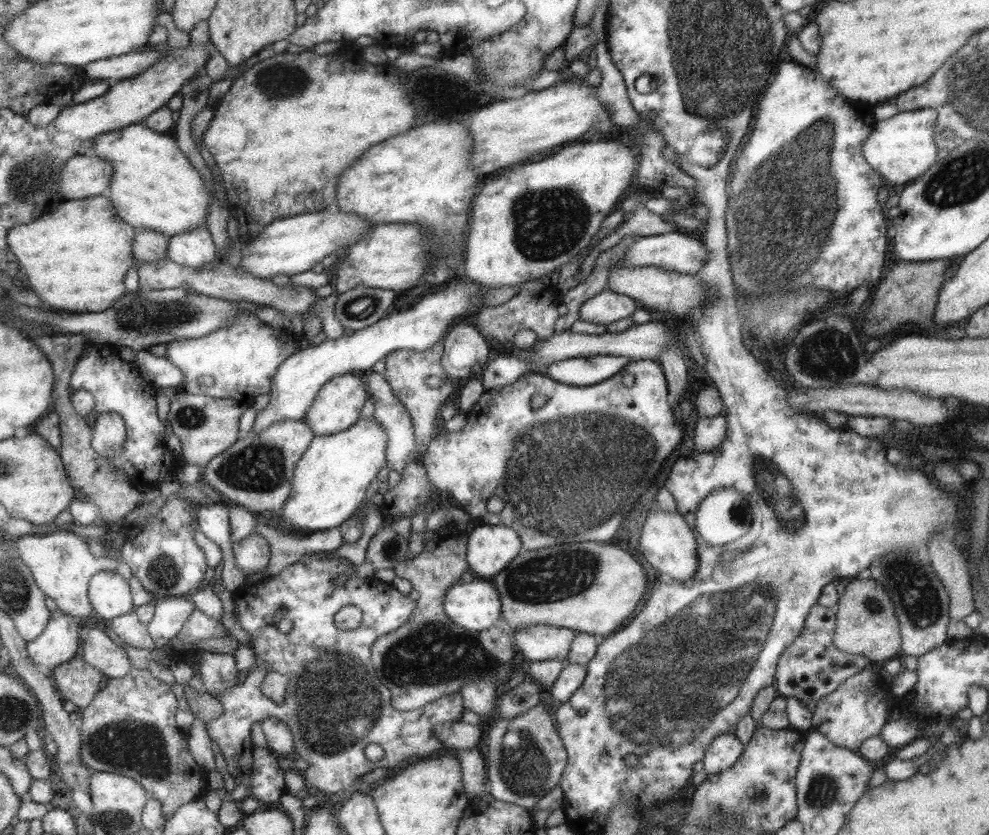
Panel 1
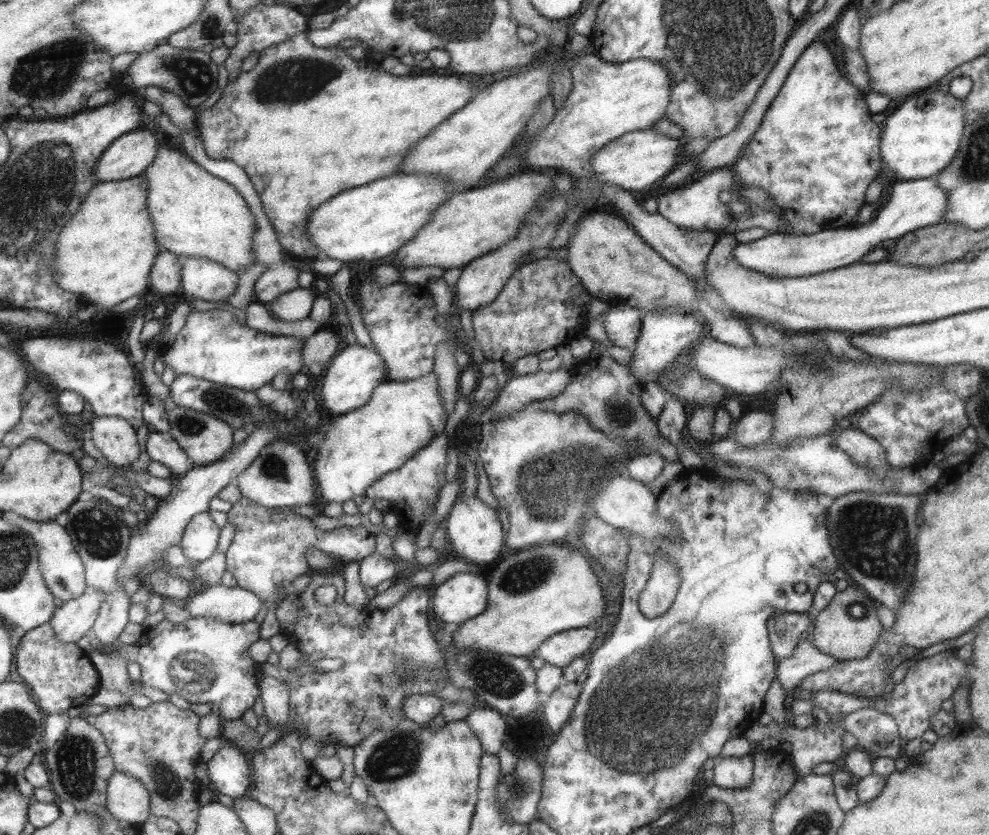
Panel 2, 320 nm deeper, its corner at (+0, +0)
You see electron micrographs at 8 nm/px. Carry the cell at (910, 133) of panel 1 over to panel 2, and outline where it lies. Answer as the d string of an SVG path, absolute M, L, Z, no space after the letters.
M933 90L909 96L893 110L883 126L880 155L899 179L917 180L936 177L951 162L965 129L964 102L949 92Z

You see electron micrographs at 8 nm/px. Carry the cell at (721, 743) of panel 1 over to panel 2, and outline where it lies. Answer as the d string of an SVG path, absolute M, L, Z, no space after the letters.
M752 756L714 760L713 785L718 788L745 788L752 779Z

